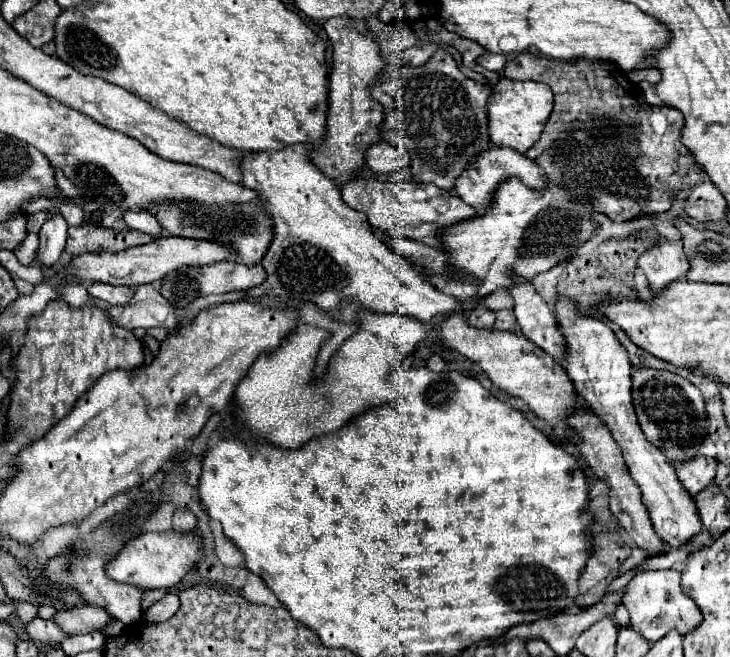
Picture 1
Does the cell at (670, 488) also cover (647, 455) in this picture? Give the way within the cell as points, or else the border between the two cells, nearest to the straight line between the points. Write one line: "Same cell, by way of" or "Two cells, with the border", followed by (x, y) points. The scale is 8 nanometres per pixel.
Same cell, by way of (661, 477)

